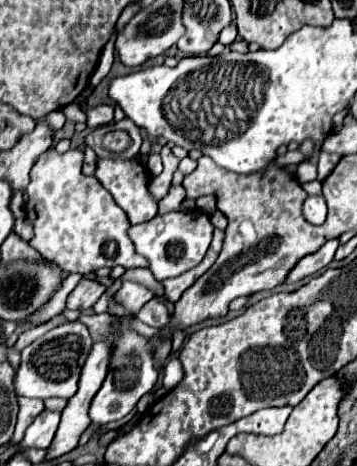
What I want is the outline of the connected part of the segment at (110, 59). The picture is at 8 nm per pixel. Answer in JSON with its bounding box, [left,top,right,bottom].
[89,28,118,88]

